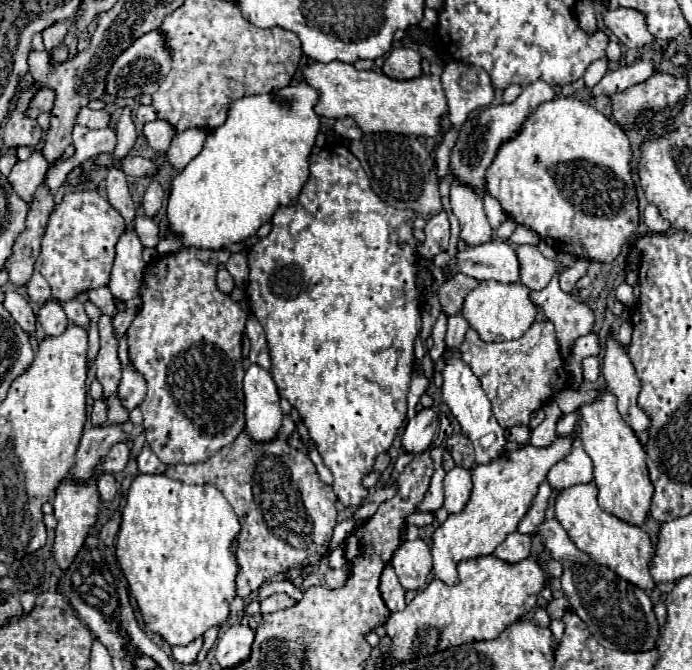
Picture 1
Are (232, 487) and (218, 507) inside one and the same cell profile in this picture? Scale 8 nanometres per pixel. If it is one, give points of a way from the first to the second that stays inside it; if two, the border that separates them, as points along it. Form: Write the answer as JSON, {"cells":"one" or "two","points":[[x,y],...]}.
{"cells":"two","points":[[187,484],[213,484],[222,492],[224,498],[230,503],[230,506],[232,506],[240,519],[241,534],[238,542]]}

